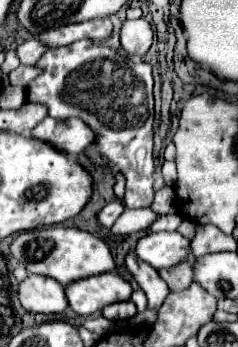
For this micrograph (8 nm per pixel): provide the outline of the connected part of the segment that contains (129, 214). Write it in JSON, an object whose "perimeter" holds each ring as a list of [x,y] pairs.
{"perimeter":[[[148,207],[148,209],[126,209],[120,219],[116,221],[116,225],[112,227],[112,233],[120,233],[120,235],[130,235],[130,233],[146,233],[146,229],[156,221],[156,213]]]}

